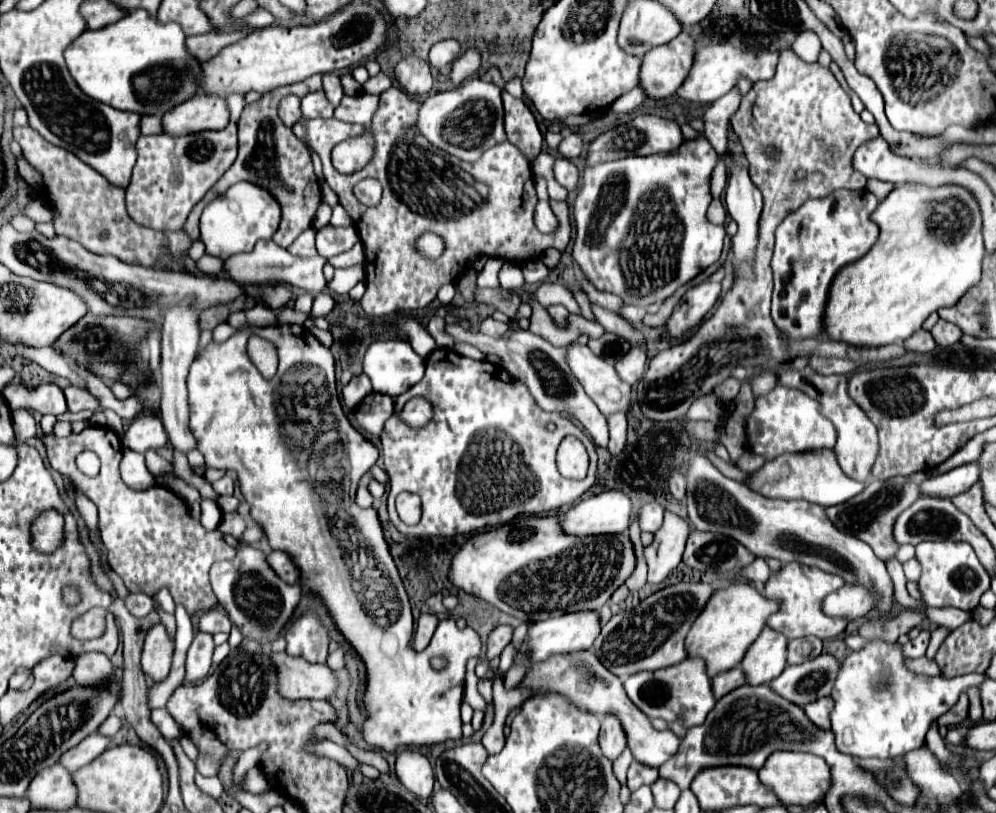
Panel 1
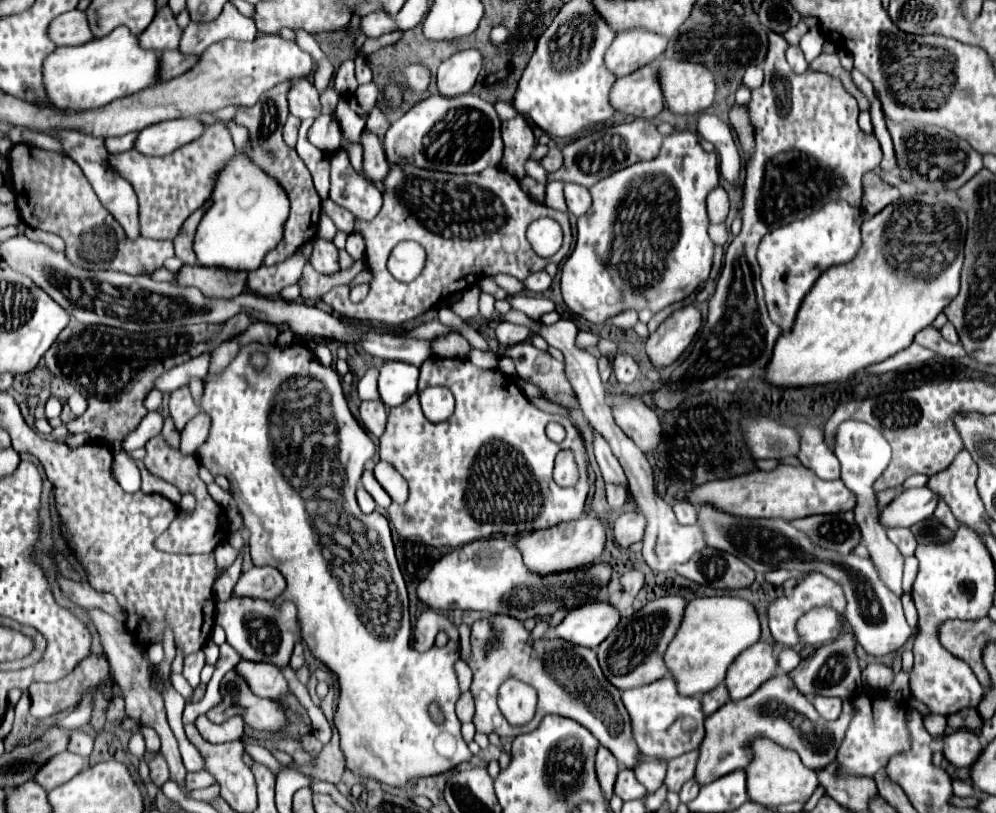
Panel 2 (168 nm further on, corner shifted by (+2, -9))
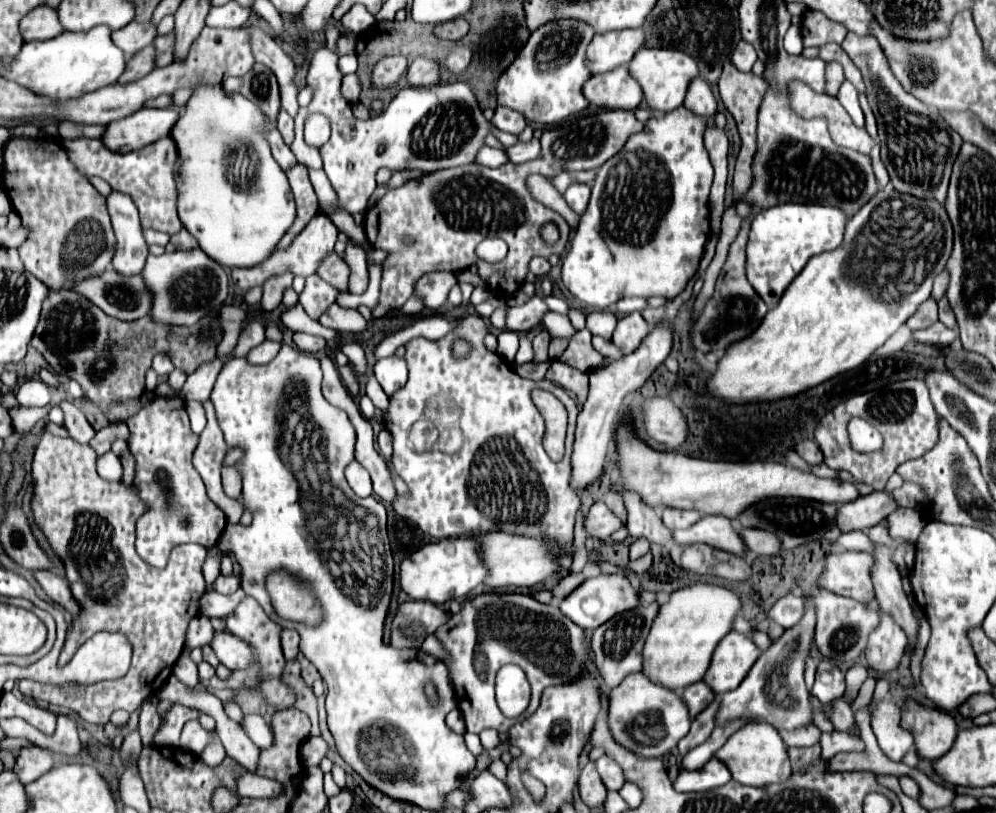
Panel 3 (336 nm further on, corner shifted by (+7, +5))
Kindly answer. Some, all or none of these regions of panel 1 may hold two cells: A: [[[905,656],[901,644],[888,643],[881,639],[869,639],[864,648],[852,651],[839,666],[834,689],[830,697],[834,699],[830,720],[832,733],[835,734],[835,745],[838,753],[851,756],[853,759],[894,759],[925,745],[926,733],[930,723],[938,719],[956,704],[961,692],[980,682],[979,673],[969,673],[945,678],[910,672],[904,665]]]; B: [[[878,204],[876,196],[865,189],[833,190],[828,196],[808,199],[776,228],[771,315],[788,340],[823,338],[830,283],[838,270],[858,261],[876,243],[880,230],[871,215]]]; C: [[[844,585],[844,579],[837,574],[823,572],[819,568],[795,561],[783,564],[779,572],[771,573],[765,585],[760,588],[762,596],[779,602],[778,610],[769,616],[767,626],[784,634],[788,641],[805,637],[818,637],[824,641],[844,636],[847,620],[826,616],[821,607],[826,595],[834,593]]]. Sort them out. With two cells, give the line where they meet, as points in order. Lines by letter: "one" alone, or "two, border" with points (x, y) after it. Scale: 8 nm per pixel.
A: one
B: one
C: one

